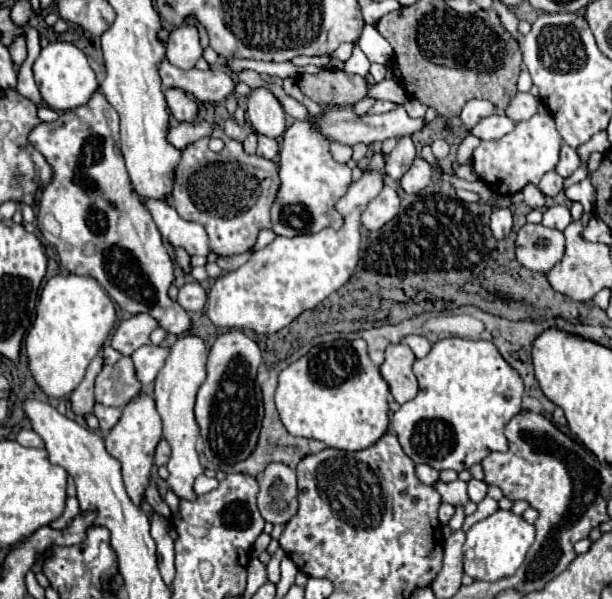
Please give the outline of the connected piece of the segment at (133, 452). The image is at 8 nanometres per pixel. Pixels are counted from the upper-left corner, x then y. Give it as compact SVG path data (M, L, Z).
M140 395L132 403L128 403L122 411L118 425L106 437L106 451L120 461L122 477L128 491L128 497L136 507L144 503L144 493L150 483L150 471L154 465L154 449L162 437L162 421L154 407L154 399L150 395Z

